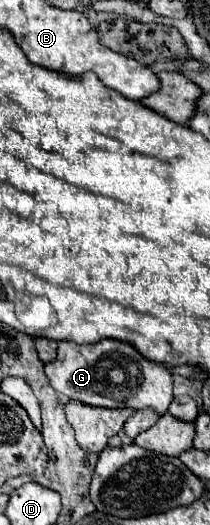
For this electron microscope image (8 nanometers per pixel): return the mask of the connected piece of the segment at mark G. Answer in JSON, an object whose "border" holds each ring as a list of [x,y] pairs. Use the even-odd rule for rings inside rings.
{"border":[[[103,339],[91,345],[77,345],[71,341],[57,341],[57,357],[45,363],[47,381],[61,395],[95,407],[107,409],[143,409],[153,407],[159,415],[167,413],[173,399],[173,375],[163,363],[145,359],[135,347],[117,339]],[[127,357],[127,359],[109,359]]]}

